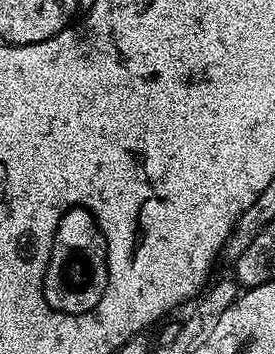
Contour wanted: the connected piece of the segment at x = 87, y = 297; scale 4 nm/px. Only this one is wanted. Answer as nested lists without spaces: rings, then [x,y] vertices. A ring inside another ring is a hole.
[[[69,208],[54,231],[52,250],[42,279],[42,296],[52,310],[64,316],[78,316],[94,309],[96,302],[104,298],[107,286],[106,239],[88,209]]]

